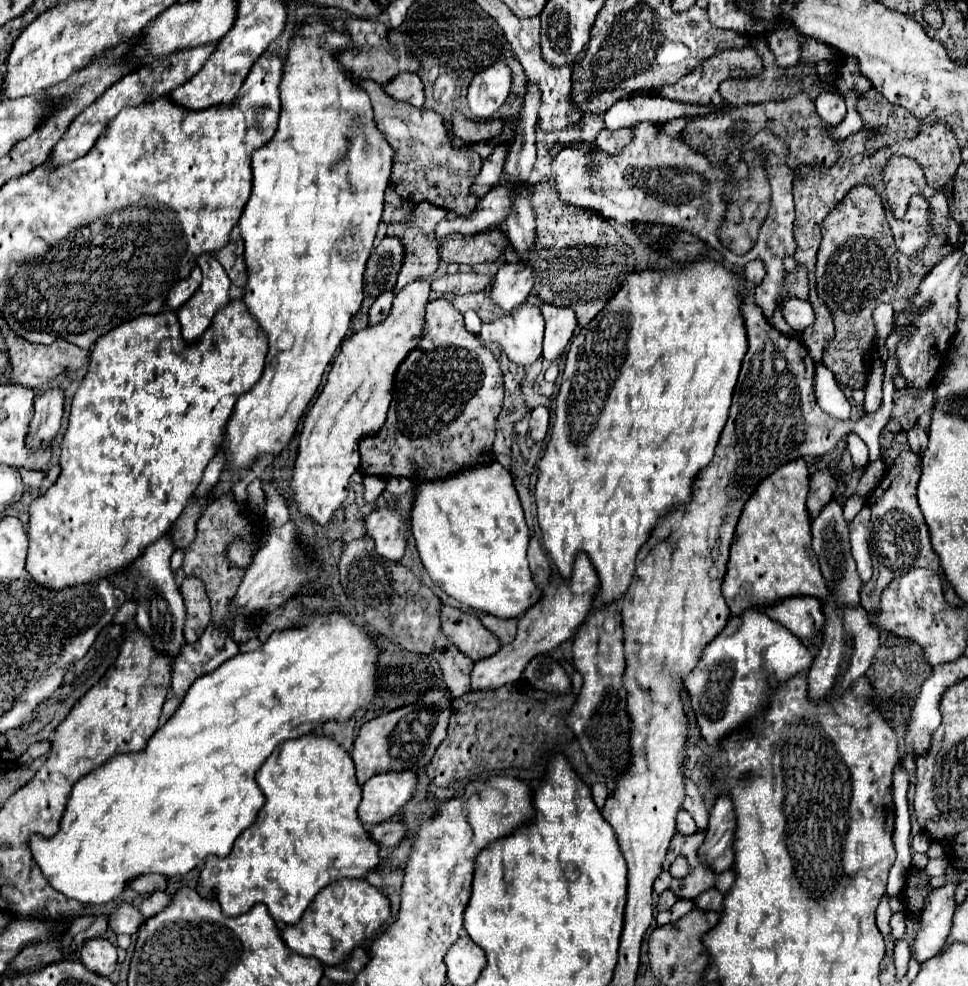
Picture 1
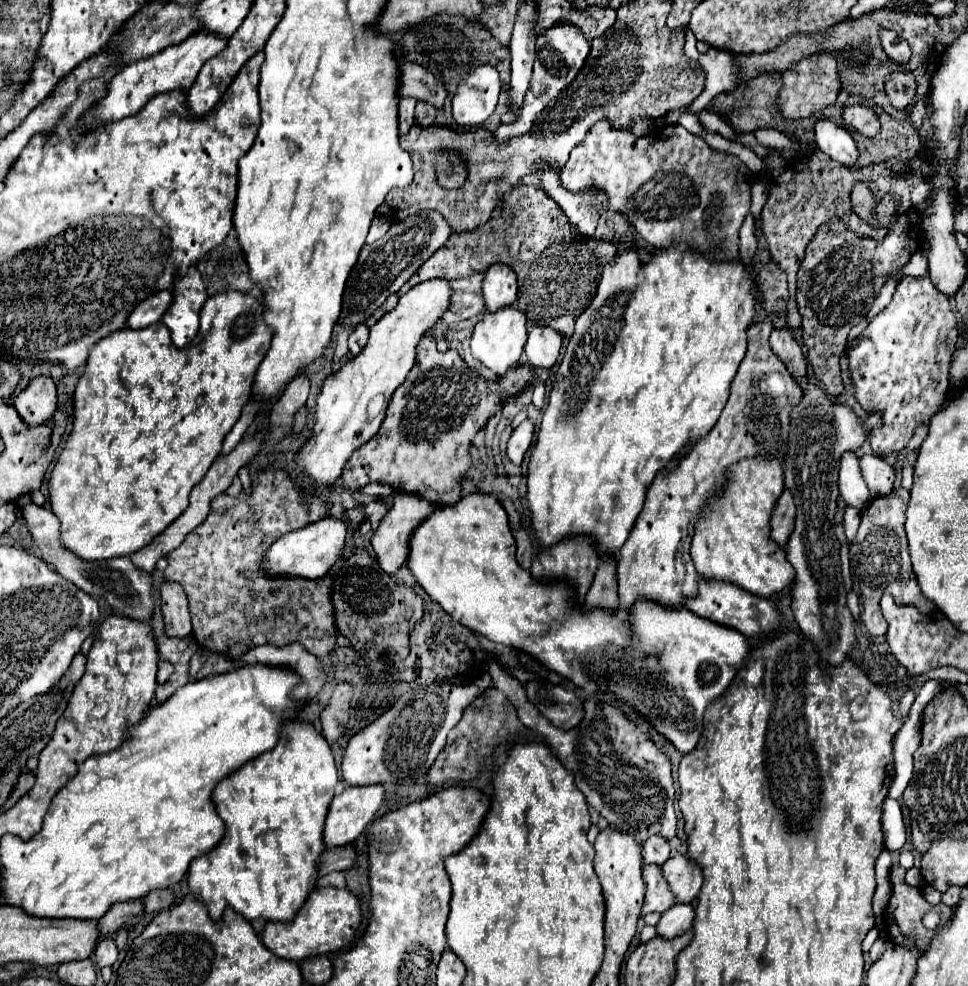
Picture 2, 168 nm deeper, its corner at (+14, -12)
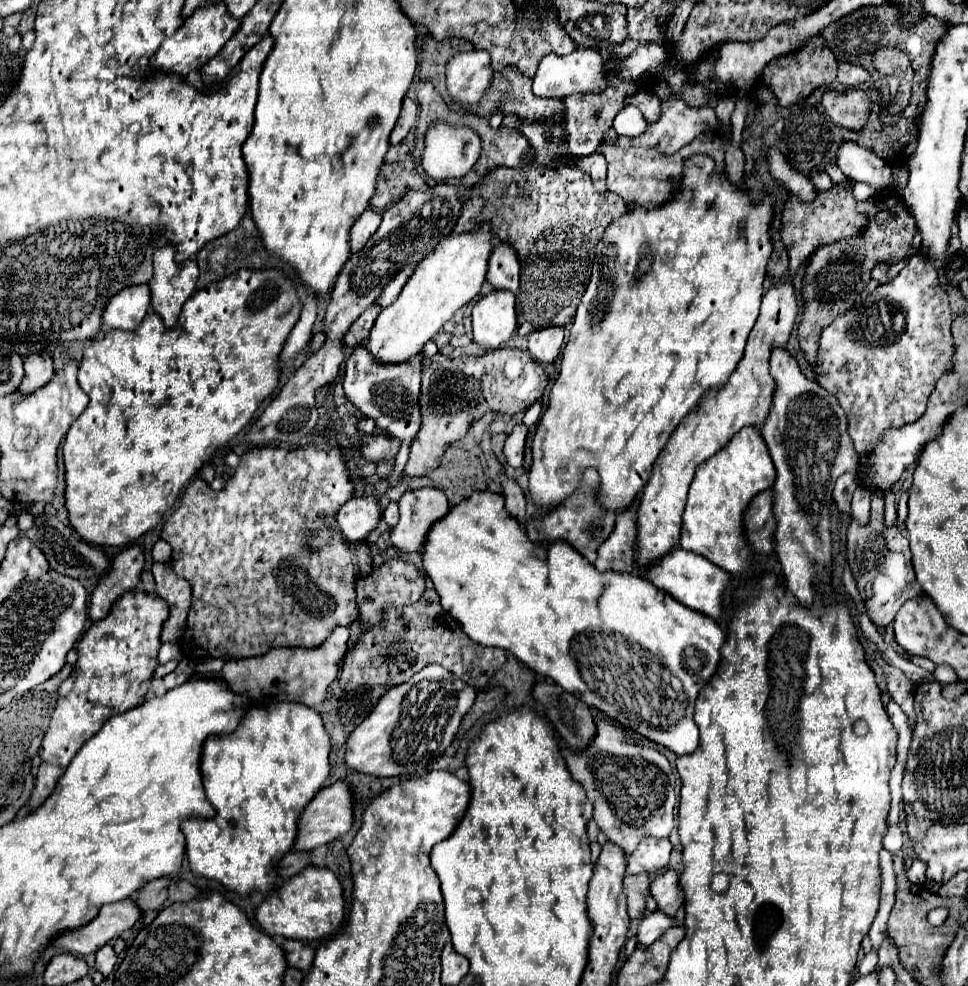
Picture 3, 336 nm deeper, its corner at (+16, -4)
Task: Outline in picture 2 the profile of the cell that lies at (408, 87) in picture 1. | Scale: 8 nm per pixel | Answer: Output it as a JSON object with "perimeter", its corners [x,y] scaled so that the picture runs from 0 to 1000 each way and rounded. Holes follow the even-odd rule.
{"perimeter":[[[426,98],[413,100],[413,119],[411,119],[413,137],[419,137],[424,133],[424,129],[428,127],[428,109],[430,109],[430,102]]]}

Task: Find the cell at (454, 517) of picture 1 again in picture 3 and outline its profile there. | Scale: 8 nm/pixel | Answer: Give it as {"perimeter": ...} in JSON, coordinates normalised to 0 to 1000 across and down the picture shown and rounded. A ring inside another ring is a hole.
{"perimeter":[[[490,498],[483,506],[475,508],[457,526],[452,526],[450,532],[444,534],[442,545],[436,553],[436,575],[438,575],[438,581],[446,587],[459,618],[463,618],[467,628],[479,638],[479,642],[483,642],[483,646],[488,646],[488,650],[492,650],[496,654],[504,654],[504,656],[517,656],[521,660],[531,662],[550,681],[570,687],[579,697],[587,699],[587,703],[591,703],[593,707],[599,707],[605,715],[620,719],[636,733],[640,733],[645,737],[653,737],[657,743],[669,747],[671,752],[680,754],[680,756],[690,758],[698,766],[711,766],[721,758],[721,737],[715,729],[717,713],[721,709],[723,699],[740,683],[740,678],[744,674],[744,658],[750,652],[750,642],[738,628],[727,626],[727,622],[719,622],[717,618],[711,618],[709,614],[700,612],[696,605],[690,605],[688,599],[676,595],[669,587],[665,587],[661,583],[616,581],[614,573],[603,569],[603,565],[599,565],[599,561],[595,561],[589,553],[583,553],[583,549],[574,549],[574,553],[550,553],[550,549],[545,549],[543,539],[537,537],[537,532],[533,532],[533,528],[529,528],[529,524],[525,524],[525,518],[519,510],[519,502],[506,500],[506,498]],[[680,672],[684,674],[684,678],[688,683],[688,691],[680,691],[680,681],[682,681]],[[692,687],[702,689],[705,701],[696,701],[696,693],[692,691]]]}

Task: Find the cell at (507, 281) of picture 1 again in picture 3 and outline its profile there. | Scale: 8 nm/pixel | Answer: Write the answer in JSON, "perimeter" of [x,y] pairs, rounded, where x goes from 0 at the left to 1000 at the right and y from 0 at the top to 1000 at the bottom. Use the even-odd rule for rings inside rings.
{"perimeter":[[[512,246],[504,265],[502,285],[508,293],[525,293],[529,297],[535,295],[537,283],[537,265],[533,255],[523,246]]]}

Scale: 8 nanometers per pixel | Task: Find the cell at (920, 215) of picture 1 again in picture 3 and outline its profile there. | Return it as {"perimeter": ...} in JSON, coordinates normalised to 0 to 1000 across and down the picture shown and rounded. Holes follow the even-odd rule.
{"perimeter":[[[862,188],[855,194],[845,194],[843,202],[837,206],[826,204],[822,198],[814,196],[810,204],[810,214],[808,214],[808,228],[806,228],[806,242],[812,251],[812,257],[816,261],[816,271],[814,271],[814,283],[820,281],[820,277],[826,273],[826,269],[835,263],[835,259],[851,246],[862,246],[866,242],[882,240],[890,236],[895,230],[895,216],[886,212],[888,204],[882,202],[880,192]]]}

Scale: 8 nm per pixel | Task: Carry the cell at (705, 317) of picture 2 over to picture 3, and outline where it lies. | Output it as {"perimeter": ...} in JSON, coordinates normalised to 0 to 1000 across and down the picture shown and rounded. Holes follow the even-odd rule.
{"perimeter":[[[715,157],[709,161],[707,167],[707,184],[705,184],[705,194],[702,200],[694,200],[690,208],[676,212],[674,216],[649,216],[640,220],[640,224],[634,224],[620,246],[616,248],[616,263],[612,269],[612,281],[605,291],[605,297],[599,303],[599,309],[595,313],[595,322],[589,334],[589,344],[581,356],[581,368],[579,368],[579,378],[568,395],[568,409],[564,419],[560,421],[556,429],[556,437],[552,439],[550,445],[550,474],[548,474],[548,502],[554,514],[558,516],[572,516],[581,508],[585,508],[595,496],[599,496],[599,488],[603,484],[603,478],[607,474],[614,474],[620,482],[620,494],[616,500],[616,510],[624,514],[626,518],[632,520],[643,520],[647,518],[667,492],[674,472],[680,463],[680,459],[686,455],[688,447],[696,439],[696,435],[705,429],[705,425],[715,419],[715,415],[721,413],[721,407],[725,407],[733,397],[742,397],[750,390],[752,382],[760,374],[762,366],[767,364],[769,350],[773,344],[773,338],[777,336],[783,313],[785,313],[785,303],[787,303],[787,287],[791,281],[791,267],[798,257],[798,244],[793,238],[793,230],[800,218],[800,204],[798,202],[787,202],[783,206],[777,206],[773,198],[762,196],[762,192],[752,184],[752,180],[744,180],[738,171],[738,163],[729,157]],[[746,206],[744,218],[731,218],[733,208]]]}

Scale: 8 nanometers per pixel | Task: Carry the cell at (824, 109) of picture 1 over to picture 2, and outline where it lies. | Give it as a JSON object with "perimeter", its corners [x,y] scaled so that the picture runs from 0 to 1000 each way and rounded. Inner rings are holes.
{"perimeter":[[[847,121],[847,123],[843,123],[841,135],[843,135],[845,151],[851,153],[860,163],[868,165],[870,169],[884,167],[886,149],[884,149],[880,137],[872,129],[868,129],[855,121]]]}

